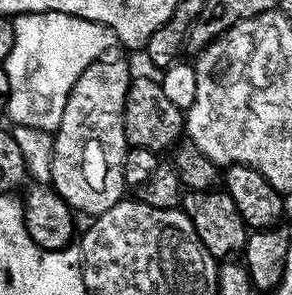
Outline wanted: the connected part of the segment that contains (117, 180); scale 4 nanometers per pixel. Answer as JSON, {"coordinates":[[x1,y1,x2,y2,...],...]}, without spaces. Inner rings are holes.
{"coordinates":[[108,59,91,63,71,88,50,156,51,187,73,211,88,214,90,218,116,205,127,187,122,167,129,145,125,140,123,112,134,74,126,61]]}

